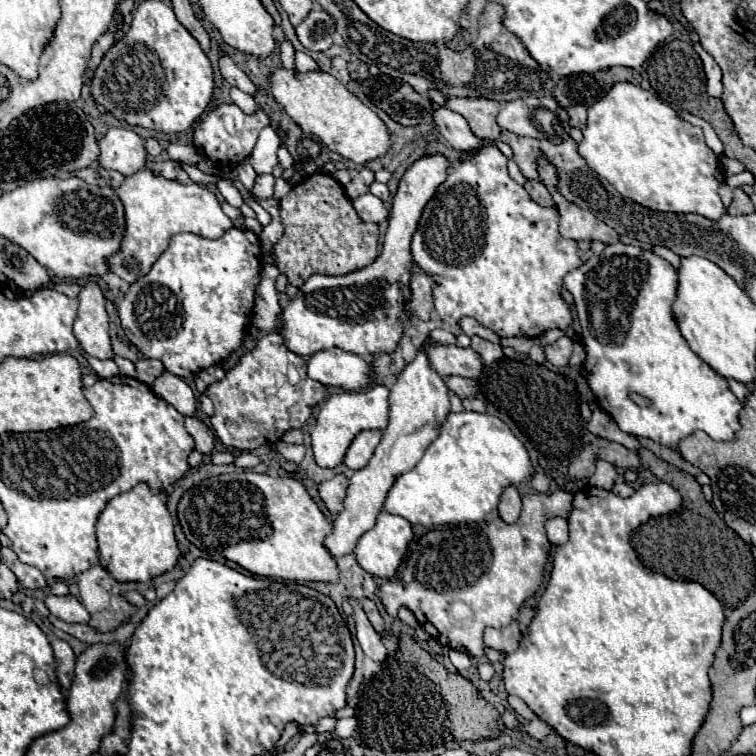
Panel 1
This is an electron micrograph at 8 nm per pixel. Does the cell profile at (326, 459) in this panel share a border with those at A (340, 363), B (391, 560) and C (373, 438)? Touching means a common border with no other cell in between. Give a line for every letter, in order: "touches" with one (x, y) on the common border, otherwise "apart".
A: touches (358, 389)
B: apart
C: touches (355, 436)

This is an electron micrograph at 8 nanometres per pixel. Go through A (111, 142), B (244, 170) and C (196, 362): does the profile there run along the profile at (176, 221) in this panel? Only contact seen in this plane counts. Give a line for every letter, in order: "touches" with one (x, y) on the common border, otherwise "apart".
A: touches (134, 173)
B: apart
C: touches (169, 242)

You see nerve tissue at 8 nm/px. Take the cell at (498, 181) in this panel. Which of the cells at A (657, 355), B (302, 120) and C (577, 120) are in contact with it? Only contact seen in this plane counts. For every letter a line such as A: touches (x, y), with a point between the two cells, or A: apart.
A: touches (570, 271)
B: apart
C: apart

